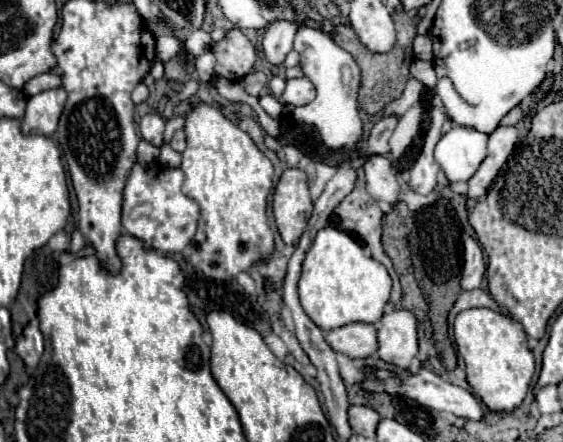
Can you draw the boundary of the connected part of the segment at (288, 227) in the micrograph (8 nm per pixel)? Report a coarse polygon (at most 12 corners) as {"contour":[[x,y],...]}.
{"contour":[[287,168],[273,194],[285,244],[299,242],[311,212],[307,174]]}

